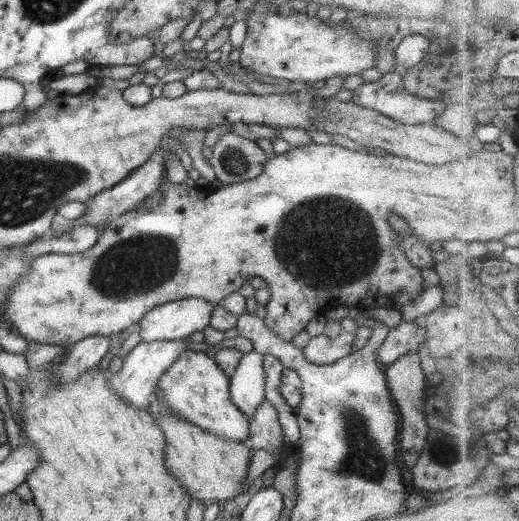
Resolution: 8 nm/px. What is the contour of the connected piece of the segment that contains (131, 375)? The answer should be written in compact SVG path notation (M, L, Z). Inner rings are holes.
M181 338L173 341L153 341L146 346L134 346L125 357L122 358L121 370L113 375L109 375L109 387L124 401L133 407L146 409L146 405L151 401L153 393L156 391L156 383L161 375L175 363L175 360L184 353L189 345L189 340Z

